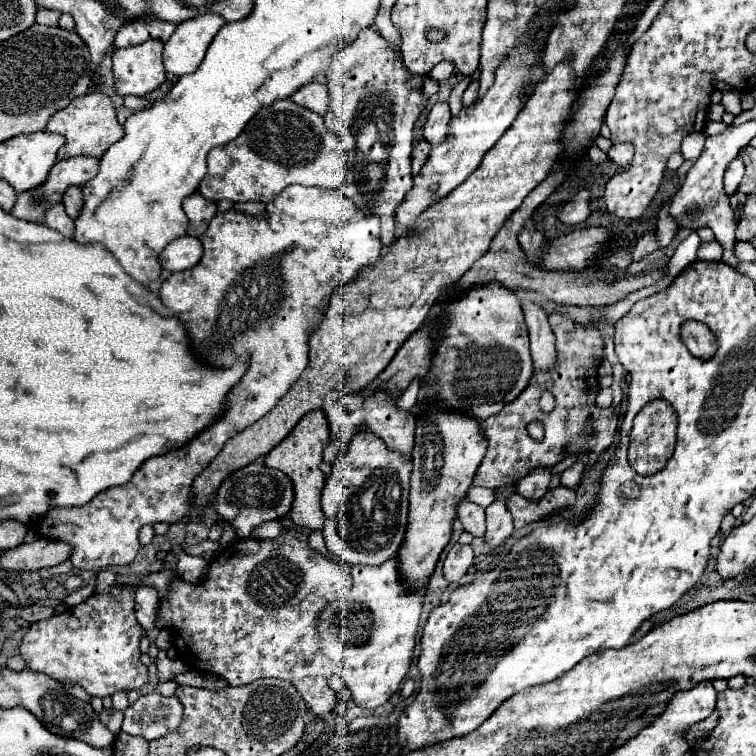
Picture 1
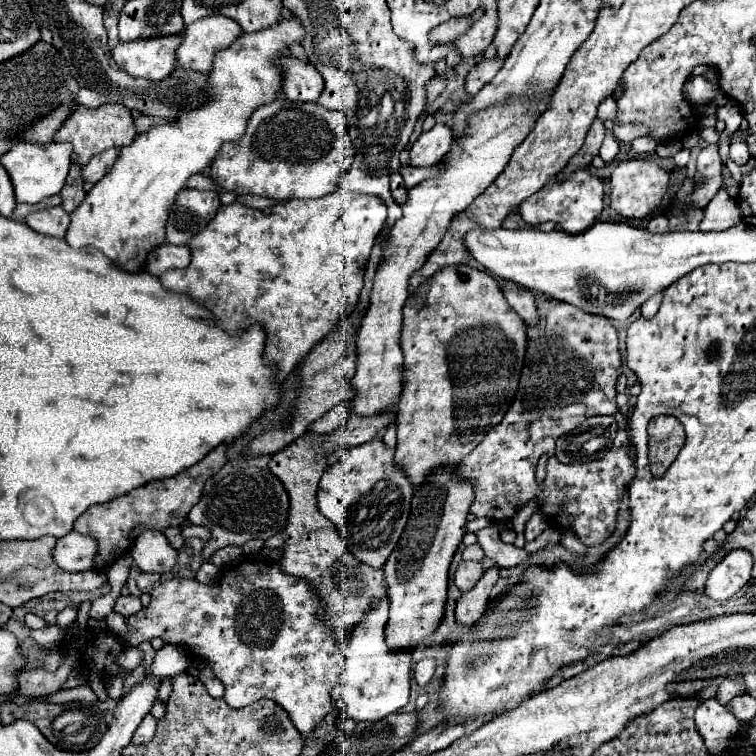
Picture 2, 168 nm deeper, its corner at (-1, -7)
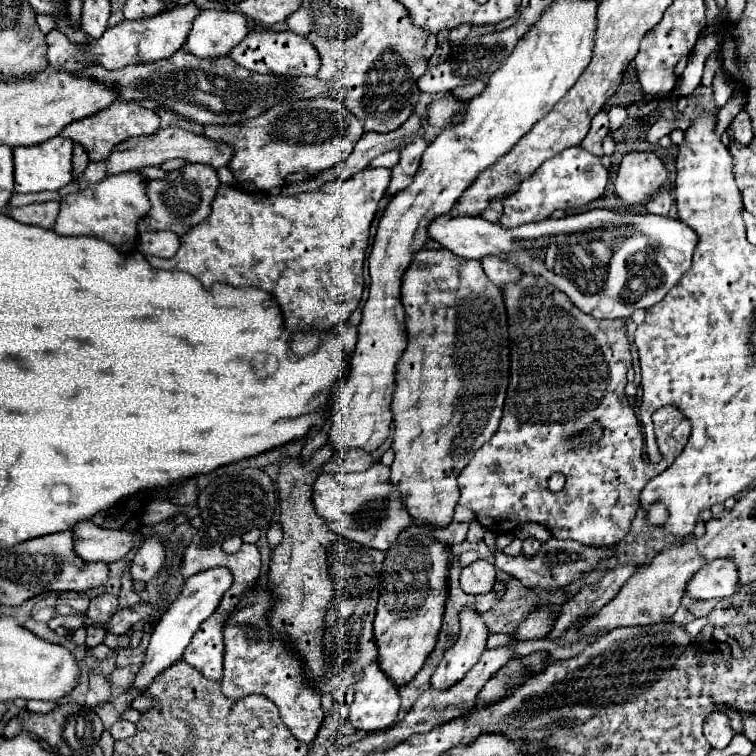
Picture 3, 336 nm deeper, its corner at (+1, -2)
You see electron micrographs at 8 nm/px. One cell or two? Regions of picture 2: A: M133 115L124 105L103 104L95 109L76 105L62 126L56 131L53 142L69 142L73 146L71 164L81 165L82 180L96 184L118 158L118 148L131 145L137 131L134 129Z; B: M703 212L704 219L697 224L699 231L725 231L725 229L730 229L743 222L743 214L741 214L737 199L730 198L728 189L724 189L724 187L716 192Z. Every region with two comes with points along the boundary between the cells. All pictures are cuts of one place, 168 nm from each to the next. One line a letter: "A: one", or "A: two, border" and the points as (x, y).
A: two, border (117, 148), (113, 147), (97, 152), (81, 166)
B: one

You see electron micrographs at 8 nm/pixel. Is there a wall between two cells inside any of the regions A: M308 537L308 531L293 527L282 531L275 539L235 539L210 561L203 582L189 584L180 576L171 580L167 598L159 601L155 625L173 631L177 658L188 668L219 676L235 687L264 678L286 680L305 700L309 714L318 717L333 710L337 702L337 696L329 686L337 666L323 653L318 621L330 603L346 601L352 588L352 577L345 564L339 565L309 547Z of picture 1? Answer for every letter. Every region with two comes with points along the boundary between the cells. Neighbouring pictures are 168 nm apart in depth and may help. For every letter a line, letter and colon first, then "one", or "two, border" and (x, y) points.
A: one

